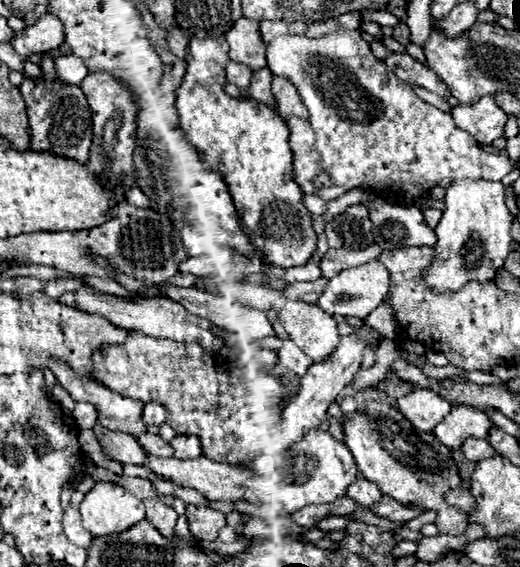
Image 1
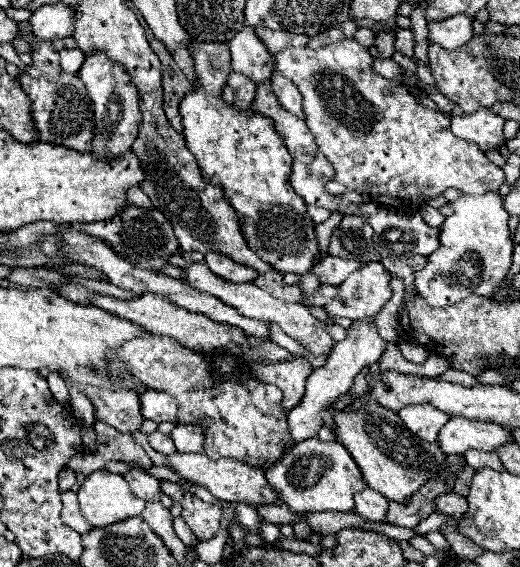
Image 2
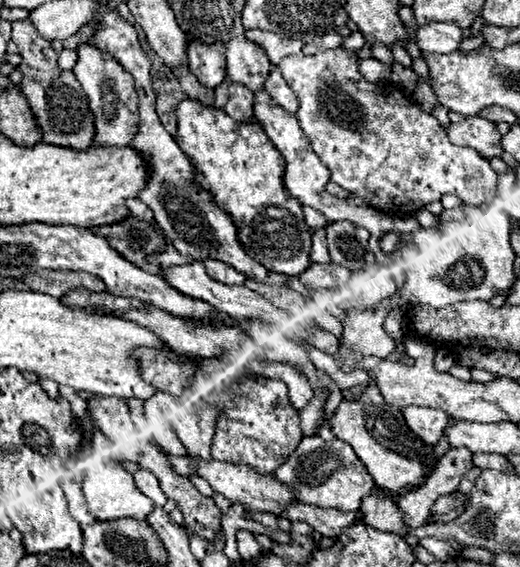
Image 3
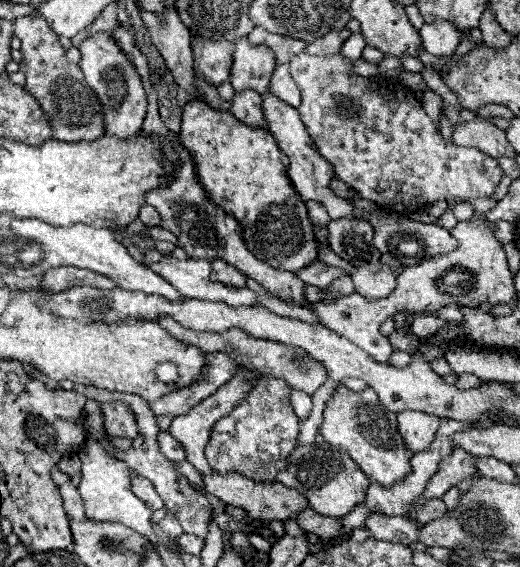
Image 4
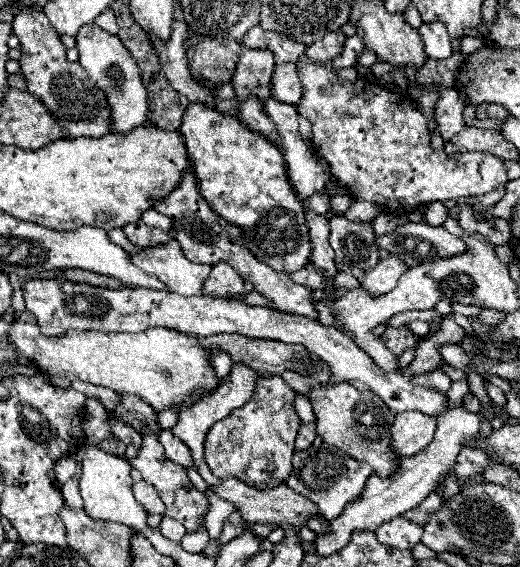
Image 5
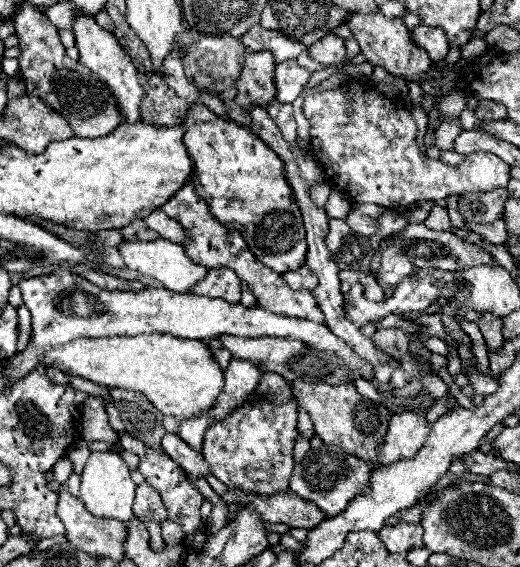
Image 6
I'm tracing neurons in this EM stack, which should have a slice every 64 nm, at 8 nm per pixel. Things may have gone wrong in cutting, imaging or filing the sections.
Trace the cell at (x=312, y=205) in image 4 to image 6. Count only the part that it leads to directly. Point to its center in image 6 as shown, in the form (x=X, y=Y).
(x=320, y=194)

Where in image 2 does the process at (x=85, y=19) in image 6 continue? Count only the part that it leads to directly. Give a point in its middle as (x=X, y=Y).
(x=115, y=101)

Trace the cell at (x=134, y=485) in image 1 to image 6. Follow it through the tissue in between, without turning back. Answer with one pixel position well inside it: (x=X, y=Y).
(x=148, y=505)

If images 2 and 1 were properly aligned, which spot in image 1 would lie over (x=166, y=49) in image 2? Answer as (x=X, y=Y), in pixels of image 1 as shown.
(x=164, y=43)

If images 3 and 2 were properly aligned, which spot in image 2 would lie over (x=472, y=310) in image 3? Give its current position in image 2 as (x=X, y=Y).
(x=468, y=312)

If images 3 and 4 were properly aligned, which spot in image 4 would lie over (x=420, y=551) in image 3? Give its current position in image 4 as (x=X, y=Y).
(x=416, y=553)

